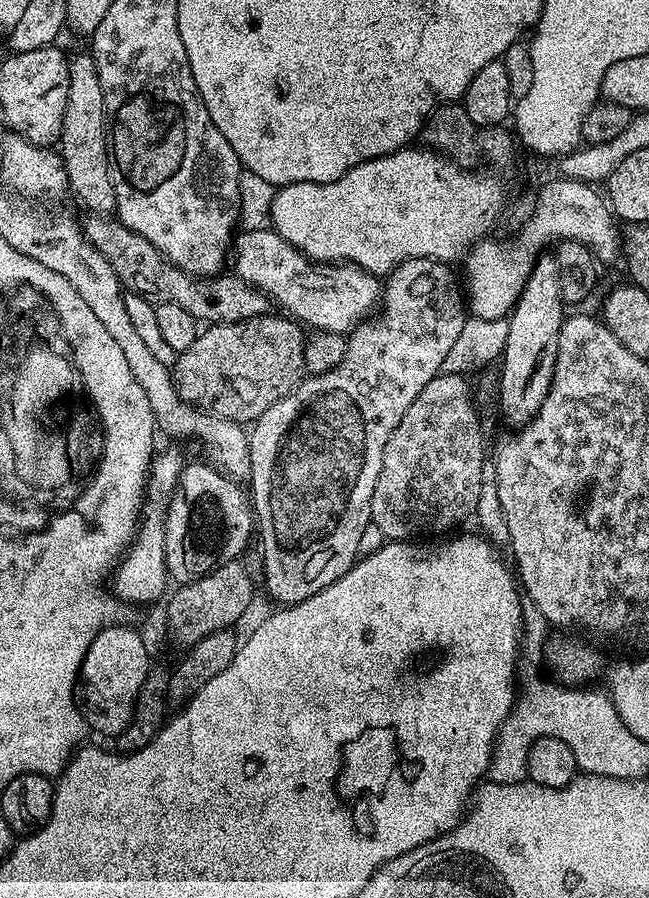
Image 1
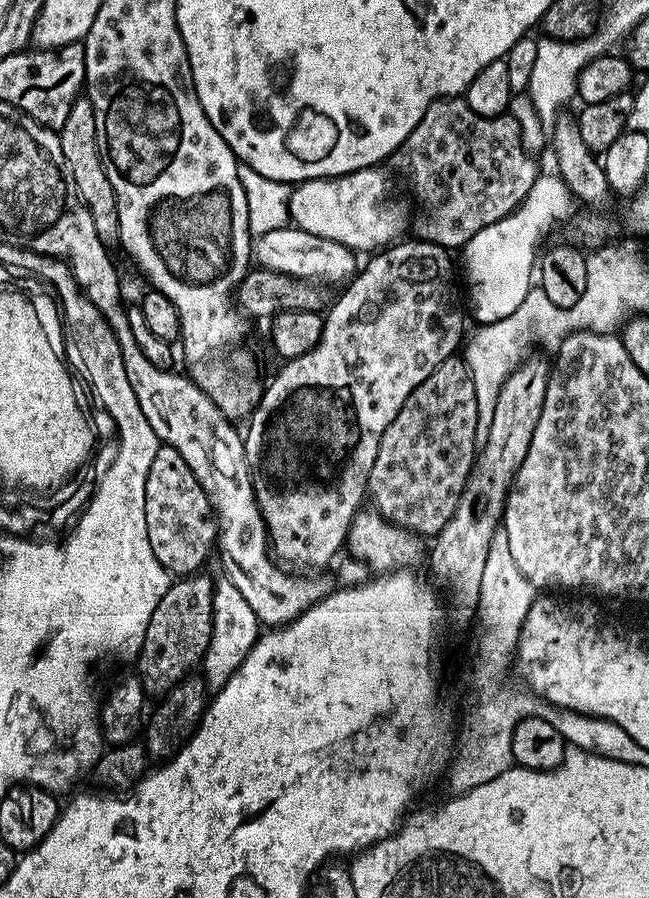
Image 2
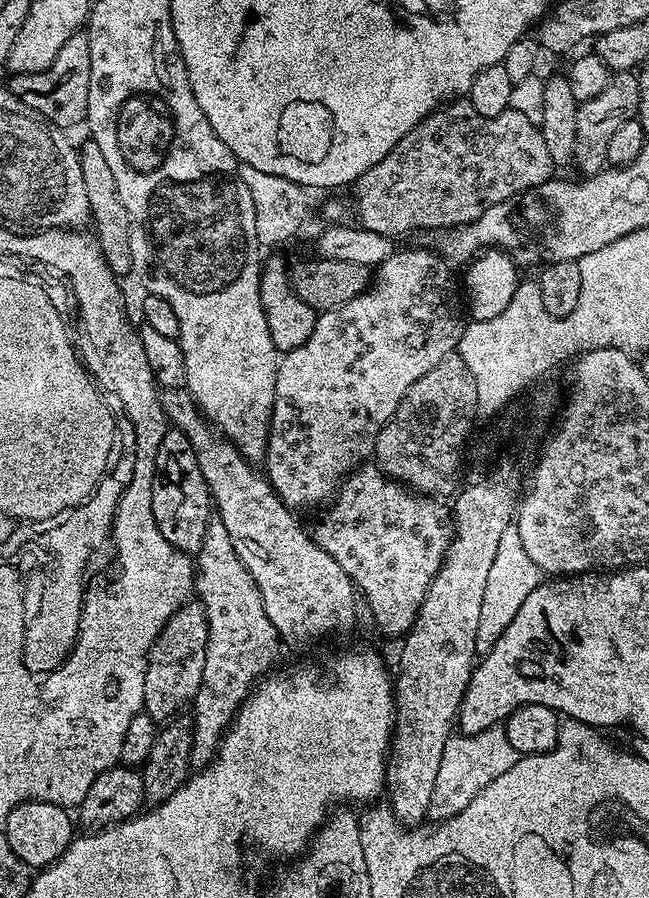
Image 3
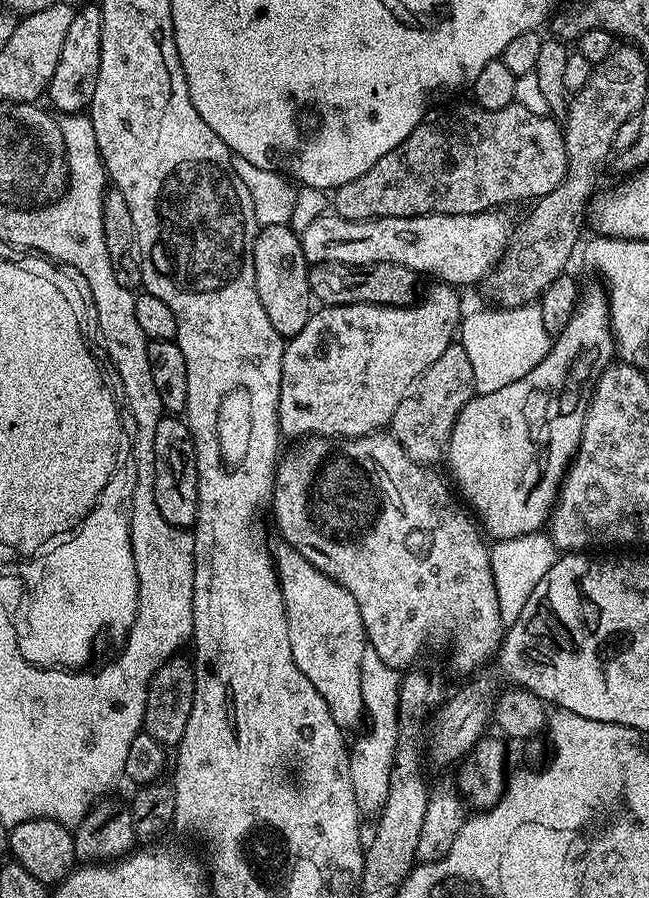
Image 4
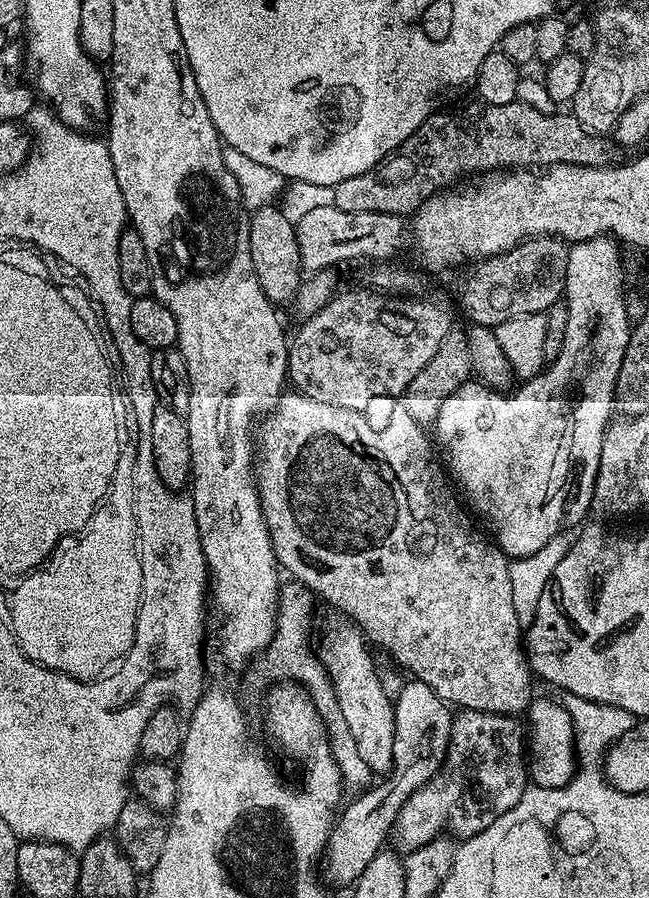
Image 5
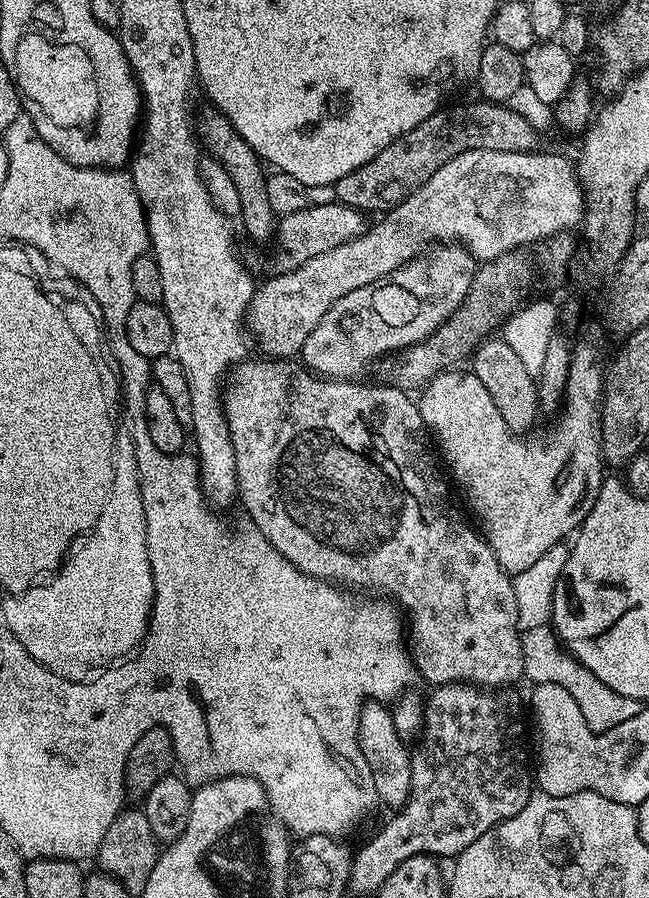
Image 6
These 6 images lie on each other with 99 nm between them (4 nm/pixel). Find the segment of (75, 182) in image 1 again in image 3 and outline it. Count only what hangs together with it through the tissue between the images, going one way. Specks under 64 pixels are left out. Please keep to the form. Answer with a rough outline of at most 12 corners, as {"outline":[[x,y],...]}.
{"outline":[[98,142],[79,145],[91,231],[116,277],[132,272],[130,218]]}

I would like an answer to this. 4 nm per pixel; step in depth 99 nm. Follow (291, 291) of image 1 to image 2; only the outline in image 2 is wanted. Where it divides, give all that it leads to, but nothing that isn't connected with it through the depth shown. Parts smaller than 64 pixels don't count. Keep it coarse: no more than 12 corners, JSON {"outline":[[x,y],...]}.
{"outline":[[287,226],[255,237],[261,268],[324,286],[358,272],[352,249]]}

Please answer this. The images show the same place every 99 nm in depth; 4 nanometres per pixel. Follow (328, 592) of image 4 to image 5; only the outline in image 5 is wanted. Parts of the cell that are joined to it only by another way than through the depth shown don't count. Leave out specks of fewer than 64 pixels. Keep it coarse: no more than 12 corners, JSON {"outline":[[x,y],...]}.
{"outline":[[329,626],[320,662],[361,762],[394,762],[394,702],[364,633]]}

